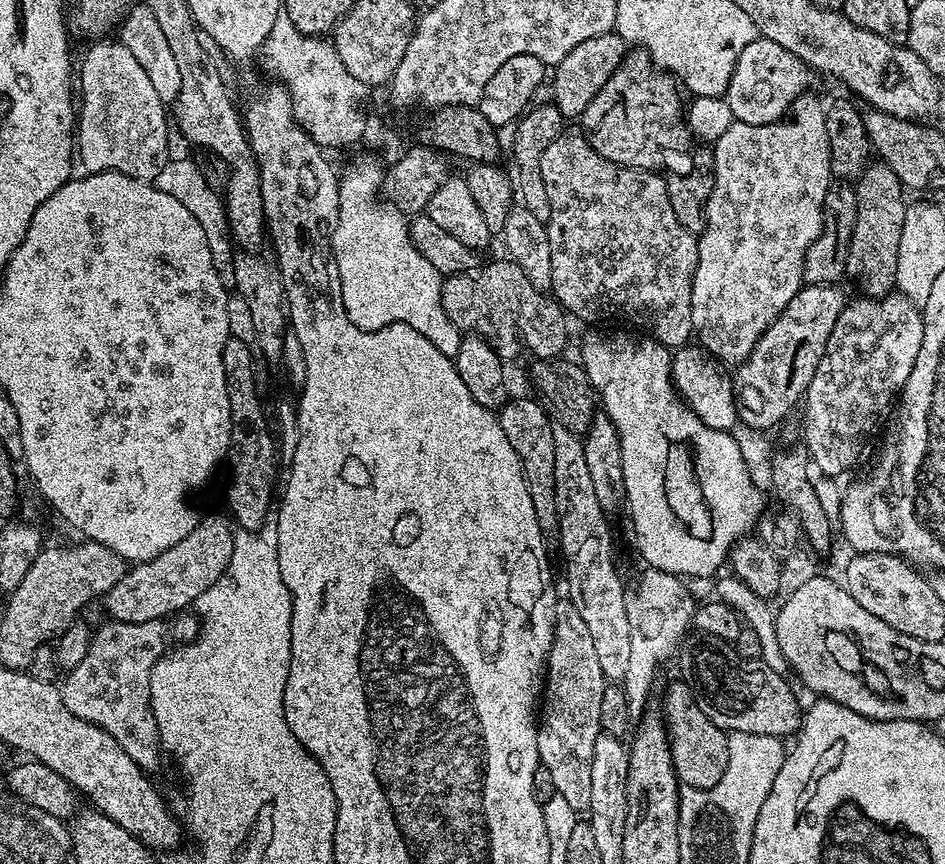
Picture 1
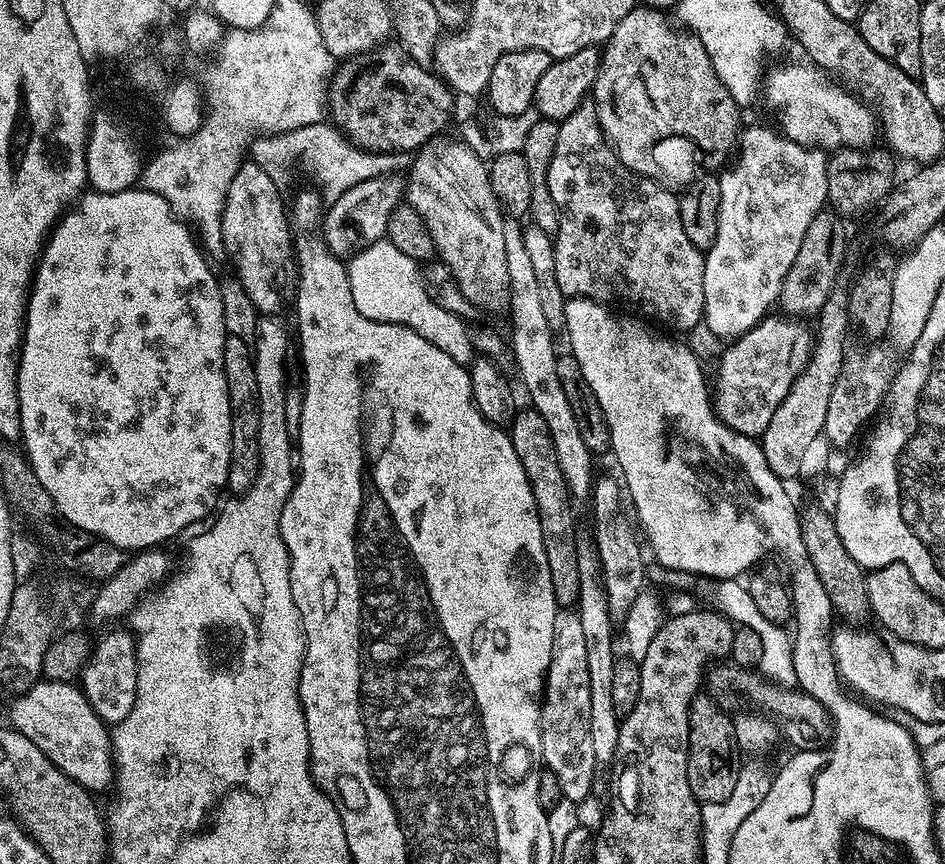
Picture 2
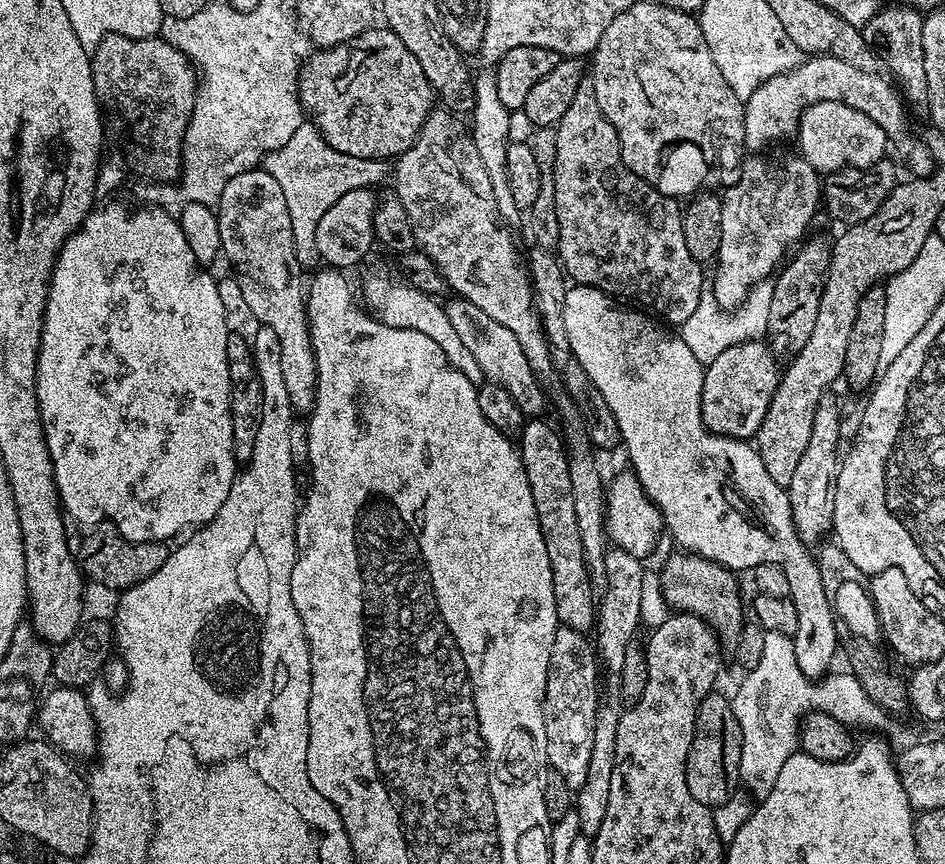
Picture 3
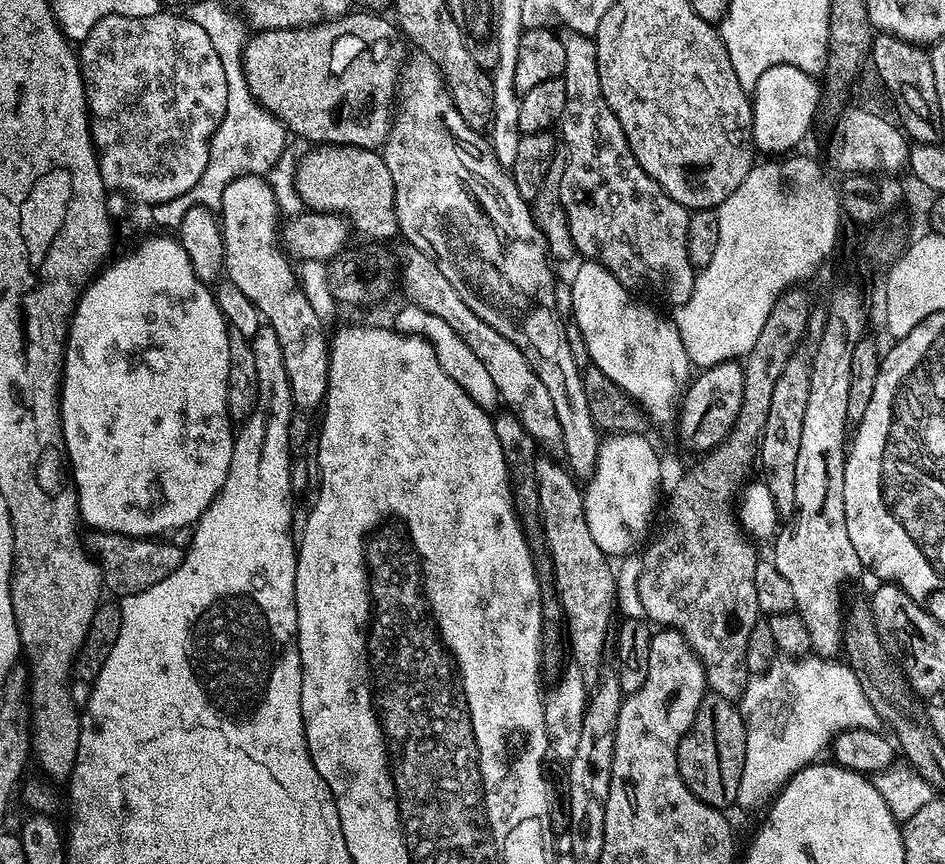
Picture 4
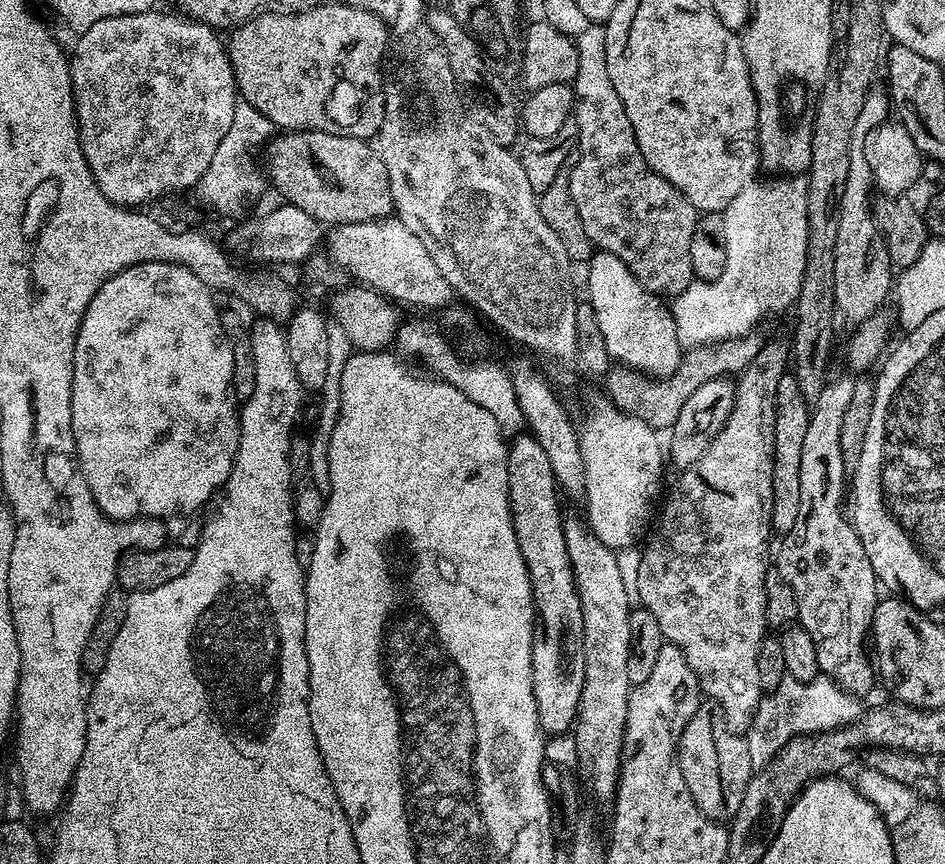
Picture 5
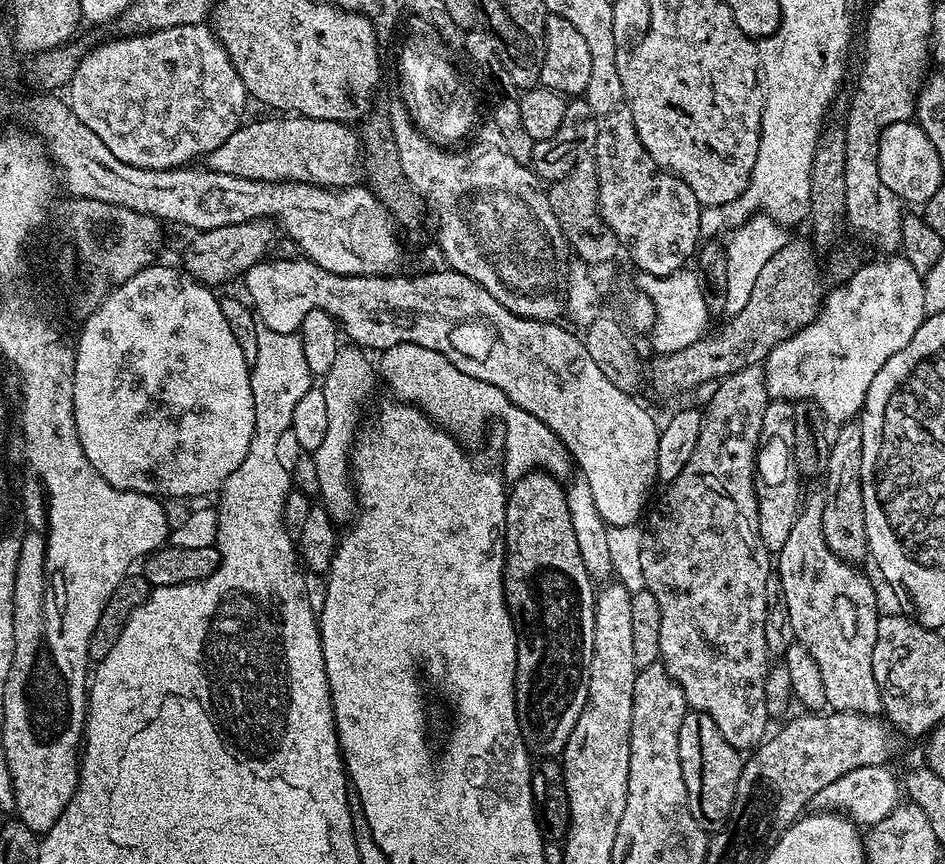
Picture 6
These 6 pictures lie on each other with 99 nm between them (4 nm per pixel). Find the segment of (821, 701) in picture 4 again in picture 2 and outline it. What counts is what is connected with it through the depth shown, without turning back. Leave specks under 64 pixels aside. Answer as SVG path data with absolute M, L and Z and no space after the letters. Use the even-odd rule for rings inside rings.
M655 560L645 563L644 578L651 587L688 594L692 599L706 603L703 605L706 605L711 611L721 613L735 625L757 631L762 639L762 661L759 663L758 669L760 674L765 679L785 686L791 685L795 681L796 675L794 674L793 650L789 631L783 625L772 623L759 613L758 606L755 605L754 598L750 597L750 592L745 583L736 578L718 580L710 576L696 575L692 571L670 570L668 566L662 566Z

